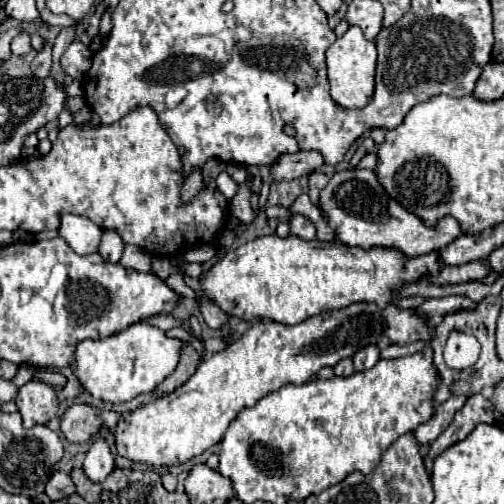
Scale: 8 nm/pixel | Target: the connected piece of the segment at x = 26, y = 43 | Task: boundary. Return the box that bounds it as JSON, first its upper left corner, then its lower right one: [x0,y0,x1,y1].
[12,34,32,54]

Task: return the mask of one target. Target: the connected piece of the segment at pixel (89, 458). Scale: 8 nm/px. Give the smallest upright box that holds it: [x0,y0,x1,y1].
[82,438,114,482]

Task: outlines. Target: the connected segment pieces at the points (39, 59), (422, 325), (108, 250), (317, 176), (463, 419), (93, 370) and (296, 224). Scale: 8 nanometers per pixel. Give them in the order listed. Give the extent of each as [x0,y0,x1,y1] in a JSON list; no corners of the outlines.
[[32,44,52,78],[60,302,430,466],[98,230,124,262],[308,172,328,204],[428,394,494,460],[74,322,184,402],[290,214,316,240]]

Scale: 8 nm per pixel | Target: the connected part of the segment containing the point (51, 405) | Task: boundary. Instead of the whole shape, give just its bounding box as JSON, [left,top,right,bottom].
[14,382,58,428]

